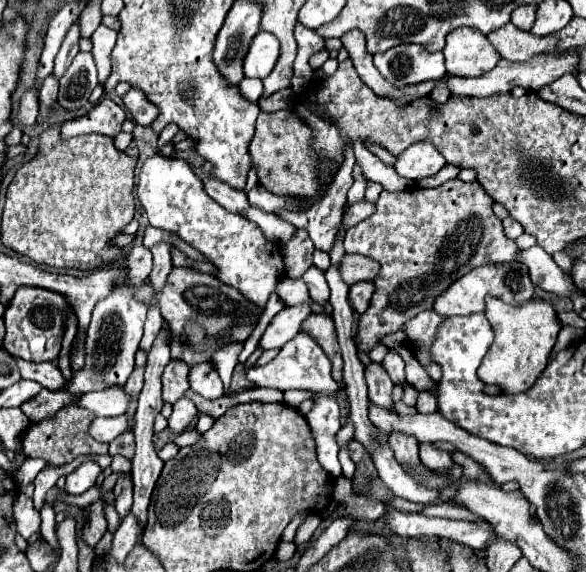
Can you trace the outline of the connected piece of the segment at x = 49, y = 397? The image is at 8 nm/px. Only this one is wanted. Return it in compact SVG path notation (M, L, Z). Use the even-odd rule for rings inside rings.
M42 389L36 397L22 403L22 411L30 421L40 421L40 419L52 417L62 407L74 405L78 399L80 399L80 395L74 395L68 391Z

